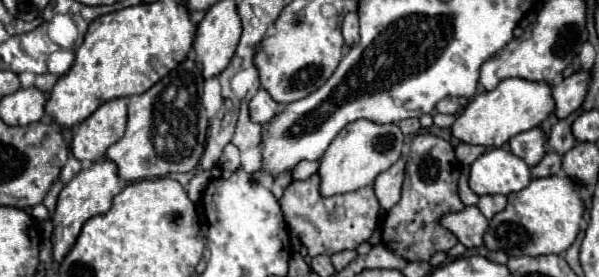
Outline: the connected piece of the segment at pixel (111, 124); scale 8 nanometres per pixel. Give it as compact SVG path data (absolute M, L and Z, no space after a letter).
M126 99L102 103L86 121L82 121L72 139L72 153L78 161L100 161L106 149L114 145L126 129Z

